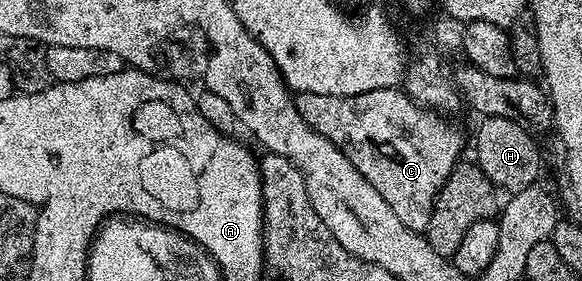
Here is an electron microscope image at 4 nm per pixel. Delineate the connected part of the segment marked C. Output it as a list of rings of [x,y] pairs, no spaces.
[[[378,89],[352,97],[300,93],[295,97],[295,106],[313,131],[325,135],[377,187],[381,199],[393,207],[393,215],[405,227],[426,234],[435,200],[455,166],[460,164],[463,137],[457,126],[447,122],[450,120],[446,116],[424,107],[414,96],[406,97],[401,90]]]

